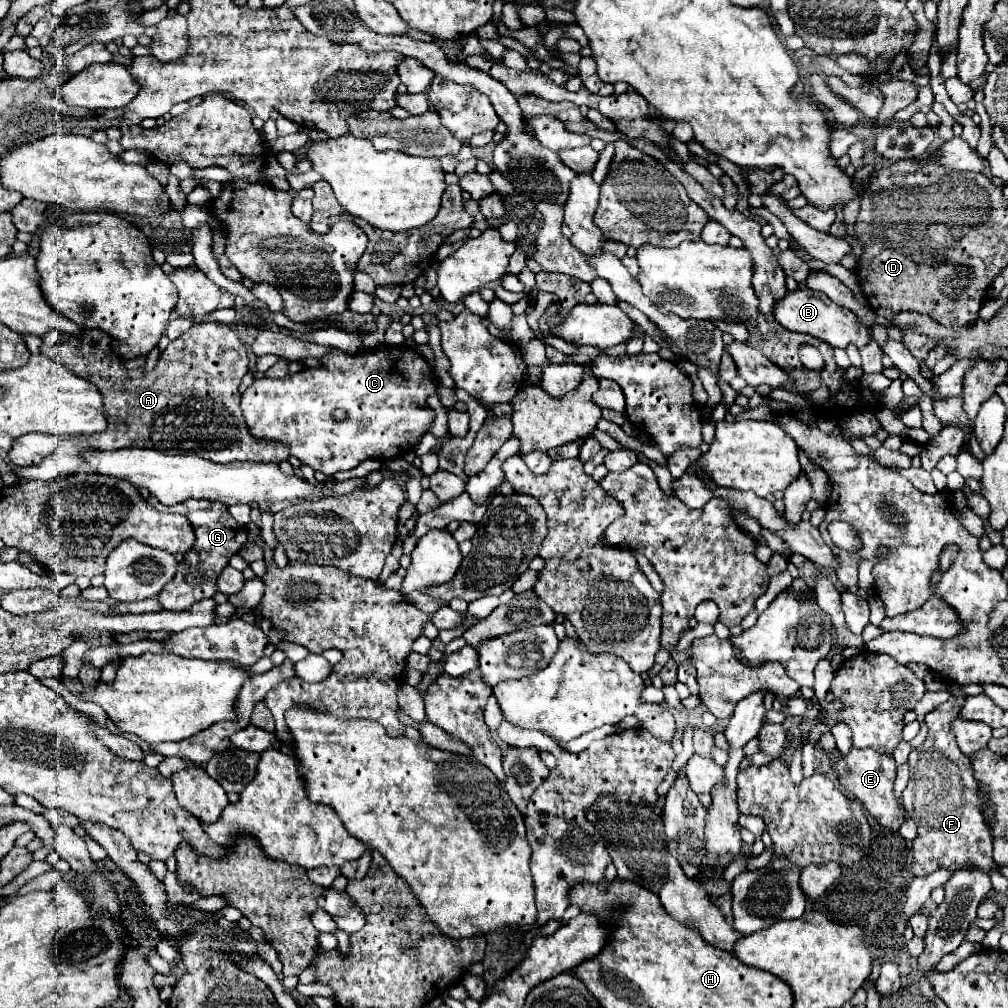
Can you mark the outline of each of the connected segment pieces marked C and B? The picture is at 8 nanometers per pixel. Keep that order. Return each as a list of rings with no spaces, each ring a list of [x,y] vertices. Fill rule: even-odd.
[[[380,345],[374,353],[346,353],[330,347],[320,359],[320,367],[306,367],[300,373],[282,379],[254,379],[254,383],[242,393],[240,407],[254,439],[282,441],[290,445],[294,457],[330,477],[338,471],[354,469],[364,459],[390,461],[410,453],[434,421],[434,409],[428,407],[426,399],[436,393],[436,383],[438,381],[426,359],[406,347]],[[336,407],[346,409],[344,421],[332,419]]]
[[[798,289],[798,291],[786,293],[786,297],[776,303],[774,319],[790,331],[808,333],[808,335],[818,337],[818,339],[826,341],[828,345],[840,347],[840,349],[846,349],[852,343],[858,349],[862,349],[864,345],[868,345],[872,341],[870,331],[854,317],[854,313],[850,313],[850,309],[836,305],[830,297],[826,297],[824,293],[814,291],[814,289]]]

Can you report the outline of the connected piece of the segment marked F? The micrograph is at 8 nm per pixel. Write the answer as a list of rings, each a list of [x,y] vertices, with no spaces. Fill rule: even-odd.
[[[950,695],[950,699],[930,711],[924,719],[928,737],[924,745],[913,750],[908,757],[910,781],[902,793],[902,803],[918,825],[918,835],[912,841],[912,869],[914,877],[926,877],[938,869],[962,871],[978,869],[982,873],[1000,871],[992,859],[992,835],[978,809],[976,779],[972,777],[970,759],[958,749],[950,723],[958,717],[964,695]]]

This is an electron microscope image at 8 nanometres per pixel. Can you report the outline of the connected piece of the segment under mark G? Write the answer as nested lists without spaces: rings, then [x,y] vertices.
[[[188,499],[180,505],[170,507],[168,511],[184,513],[196,531],[196,543],[180,561],[180,567],[178,567],[174,579],[168,581],[166,587],[162,589],[162,593],[158,595],[158,603],[164,611],[180,613],[184,609],[190,609],[190,605],[194,605],[194,601],[202,601],[202,599],[214,597],[218,593],[218,589],[216,589],[218,573],[228,565],[228,559],[232,555],[236,555],[240,551],[240,547],[246,543],[248,533],[246,533],[244,525],[236,523],[236,519],[230,515],[226,505],[218,505],[212,501]]]

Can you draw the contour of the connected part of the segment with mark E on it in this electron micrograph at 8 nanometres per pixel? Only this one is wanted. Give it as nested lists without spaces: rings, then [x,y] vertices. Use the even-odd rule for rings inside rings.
[[[850,749],[850,753],[844,757],[844,761],[850,767],[850,775],[840,779],[842,791],[852,795],[856,801],[860,801],[864,805],[864,809],[884,827],[898,831],[904,817],[898,809],[898,801],[894,797],[892,785],[894,785],[894,777],[896,777],[896,767],[894,767],[894,759],[886,757],[886,755],[878,755],[874,749]]]

